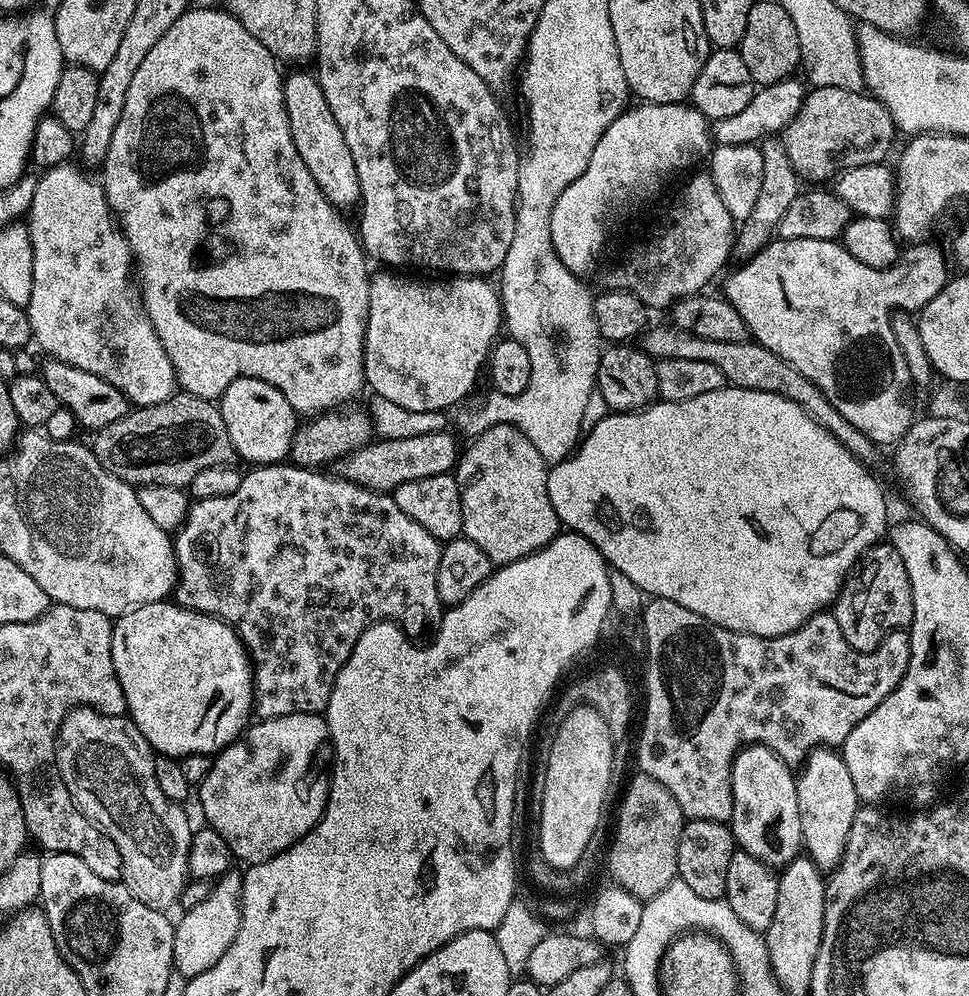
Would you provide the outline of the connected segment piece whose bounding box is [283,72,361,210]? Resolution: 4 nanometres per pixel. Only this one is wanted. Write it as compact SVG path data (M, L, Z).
M292 72L283 77L283 82L290 134L302 162L306 162L306 170L310 170L314 182L318 182L318 190L322 190L334 207L355 209L361 198L354 154L350 154L350 146L346 146L342 126L338 126L334 110L330 110L330 102L326 102L326 94L322 94L319 79L313 73L311 76L308 72Z

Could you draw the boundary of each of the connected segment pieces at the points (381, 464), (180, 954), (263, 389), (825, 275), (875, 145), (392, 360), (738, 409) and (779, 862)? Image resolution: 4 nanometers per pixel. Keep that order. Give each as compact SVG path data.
M445 429L411 438L380 438L337 461L336 472L343 479L374 492L388 494L406 481L449 473L456 466L459 453L460 446L457 446L455 438Z
M229 870L212 884L207 898L198 906L183 913L181 920L174 924L174 954L172 967L185 978L191 978L210 970L234 942L240 925L240 895L242 894L243 875Z
M239 376L234 382L230 382L230 386L226 386L226 390L220 395L218 407L222 422L226 422L226 434L230 434L230 442L241 461L249 460L249 465L252 466L279 464L291 453L298 427L298 413L277 388L270 386L270 382L262 382L253 376Z
M800 237L797 240L773 239L761 252L756 253L747 262L741 263L744 264L741 268L734 269L725 278L722 295L725 300L729 300L732 303L734 310L738 310L742 322L746 322L749 337L755 343L766 346L766 350L777 352L783 360L790 362L802 374L806 374L806 378L810 378L810 382L814 382L814 386L818 386L818 390L822 390L822 394L826 394L826 398L832 403L834 410L838 410L838 414L842 414L842 418L846 418L846 422L850 422L850 426L862 430L862 434L870 437L873 444L877 446L889 444L889 446L892 446L904 437L906 430L914 419L912 408L908 405L910 381L906 361L891 329L892 314L897 309L919 310L925 308L930 302L930 298L934 298L934 294L938 294L948 285L950 279L950 271L948 272L949 261L947 259L944 261L940 257L941 249L939 247L922 253L913 251L908 246L901 251L899 260L896 260L890 267L871 268L866 266L866 262L858 262L858 258L854 258L854 254L850 254L844 248L843 243L836 241L835 244L833 240L832 238L816 239L814 237Z
M812 88L782 133L790 162L805 181L824 180L845 168L881 163L895 136L897 126L881 100L863 91L837 88Z
M380 272L371 277L368 282L368 325L364 335L364 379L369 389L377 396L390 398L397 406L405 410L418 410L419 412L444 412L452 410L461 402L469 399L472 387L480 374L480 367L484 368L489 359L489 353L496 344L502 332L502 305L500 294L495 283L483 276L457 276L449 275L448 280L419 280L416 276L399 276L396 272Z
M725 386L710 390L710 394L698 394L685 400L660 400L635 412L612 412L602 417L587 429L572 455L549 467L548 497L565 529L586 537L604 555L605 564L626 574L626 578L649 597L678 602L678 606L686 606L686 610L694 610L694 614L735 632L781 636L798 630L798 626L816 612L825 611L835 601L853 565L881 539L884 492L864 468L867 468L865 461L850 454L850 450L846 450L830 430L814 422L798 402L762 390Z
M731 768L732 814L728 821L733 843L743 852L768 852L760 861L773 870L795 860L801 853L801 819L793 769Z

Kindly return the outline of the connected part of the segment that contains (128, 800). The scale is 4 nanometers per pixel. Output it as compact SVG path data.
M73 708L60 724L60 734L56 738L56 765L64 785L70 790L72 800L81 812L97 824L118 846L122 858L124 883L142 902L151 908L168 910L179 901L184 885L190 880L188 874L188 851L194 831L194 824L188 821L181 805L168 800L158 787L154 774L156 756L146 742L142 730L127 715L107 716L93 708Z

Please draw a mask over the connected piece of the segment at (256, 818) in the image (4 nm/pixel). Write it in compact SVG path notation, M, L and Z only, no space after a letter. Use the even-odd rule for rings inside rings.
M295 712L249 723L234 742L215 753L209 772L199 781L200 812L208 819L205 820L207 827L222 834L237 861L248 860L249 865L288 851L289 846L302 839L324 813L328 801L326 765L329 760L328 721L323 715Z

